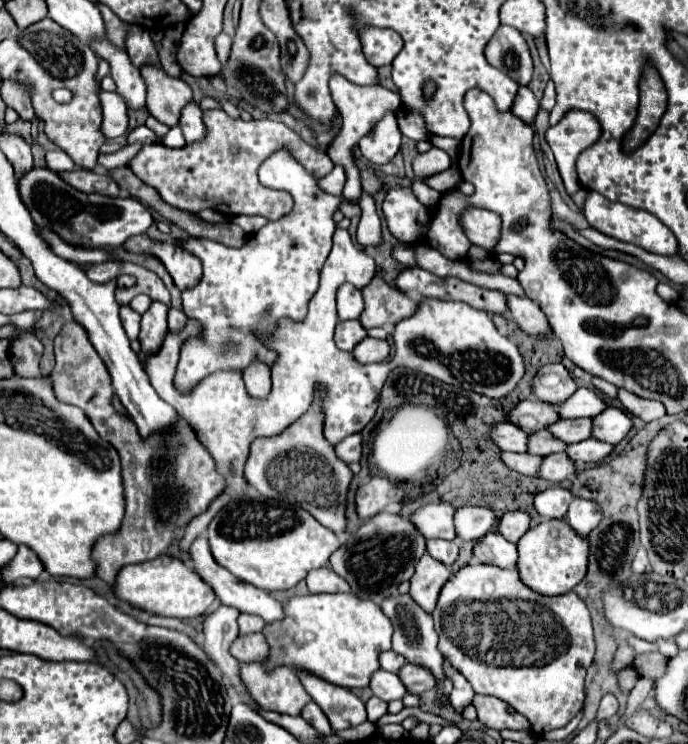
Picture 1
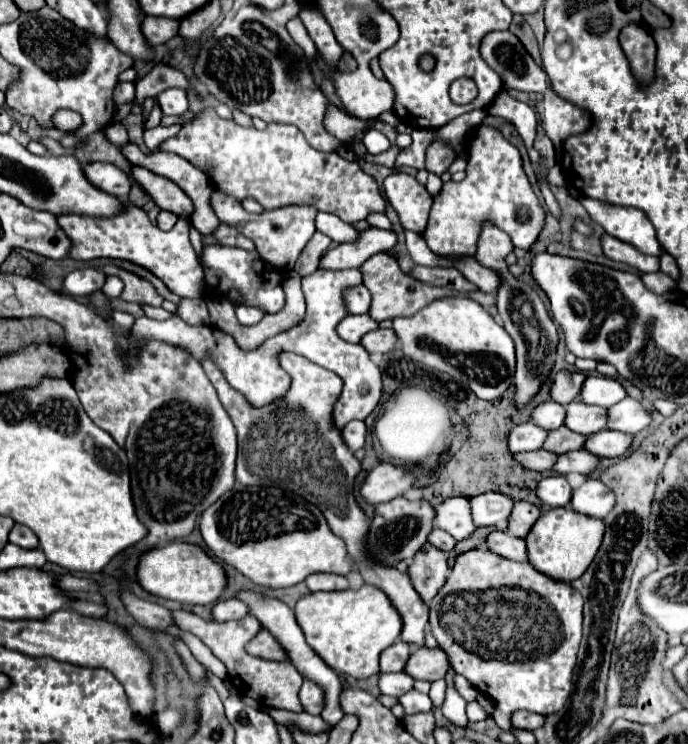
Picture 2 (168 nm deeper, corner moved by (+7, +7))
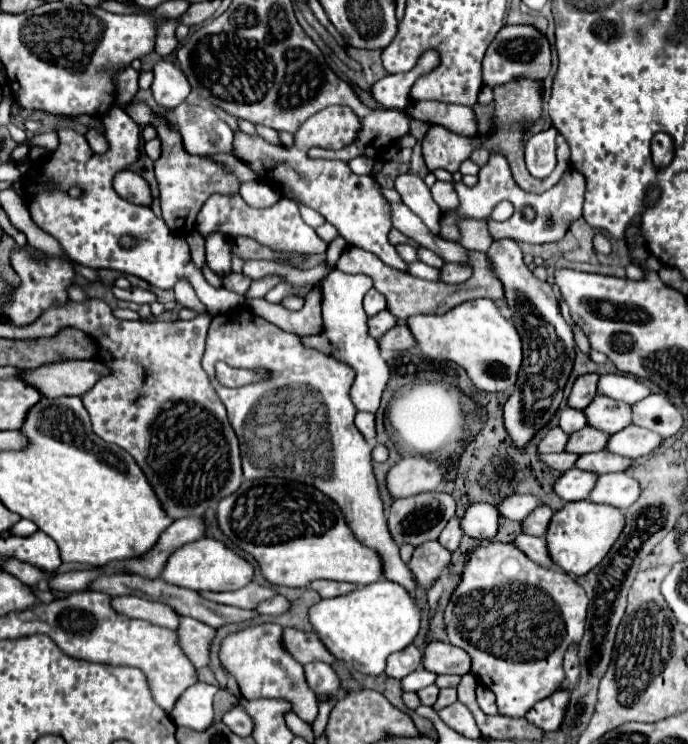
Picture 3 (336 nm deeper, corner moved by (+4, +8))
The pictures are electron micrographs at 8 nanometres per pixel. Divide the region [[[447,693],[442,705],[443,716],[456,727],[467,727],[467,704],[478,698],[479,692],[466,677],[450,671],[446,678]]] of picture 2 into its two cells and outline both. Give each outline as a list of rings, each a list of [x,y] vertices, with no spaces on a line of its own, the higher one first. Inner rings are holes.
[[[450,671],[446,678],[447,693],[445,701],[442,705],[443,716],[456,727],[467,727],[469,719],[467,716],[467,701],[456,692],[455,685],[453,684],[453,671]]]
[[[454,673],[453,684],[455,685],[456,692],[458,692],[467,703],[475,701],[475,699],[478,698],[478,690],[474,688],[474,685],[472,685],[466,677]]]

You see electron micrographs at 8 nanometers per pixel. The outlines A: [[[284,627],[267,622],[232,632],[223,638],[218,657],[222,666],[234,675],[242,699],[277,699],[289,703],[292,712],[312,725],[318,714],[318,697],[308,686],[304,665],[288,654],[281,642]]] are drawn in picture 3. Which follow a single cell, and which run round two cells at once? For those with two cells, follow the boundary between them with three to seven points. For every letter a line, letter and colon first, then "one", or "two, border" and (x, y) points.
A: one

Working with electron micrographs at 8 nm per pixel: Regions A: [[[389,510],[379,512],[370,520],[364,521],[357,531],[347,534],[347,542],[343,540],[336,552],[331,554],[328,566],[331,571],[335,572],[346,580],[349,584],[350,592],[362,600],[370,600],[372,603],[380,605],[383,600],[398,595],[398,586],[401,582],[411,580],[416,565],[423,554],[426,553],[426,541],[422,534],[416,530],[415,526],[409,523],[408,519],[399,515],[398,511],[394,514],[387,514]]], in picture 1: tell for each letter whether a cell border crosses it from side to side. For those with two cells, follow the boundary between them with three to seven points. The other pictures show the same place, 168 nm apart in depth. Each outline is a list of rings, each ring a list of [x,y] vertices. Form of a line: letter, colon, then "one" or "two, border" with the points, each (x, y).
A: one

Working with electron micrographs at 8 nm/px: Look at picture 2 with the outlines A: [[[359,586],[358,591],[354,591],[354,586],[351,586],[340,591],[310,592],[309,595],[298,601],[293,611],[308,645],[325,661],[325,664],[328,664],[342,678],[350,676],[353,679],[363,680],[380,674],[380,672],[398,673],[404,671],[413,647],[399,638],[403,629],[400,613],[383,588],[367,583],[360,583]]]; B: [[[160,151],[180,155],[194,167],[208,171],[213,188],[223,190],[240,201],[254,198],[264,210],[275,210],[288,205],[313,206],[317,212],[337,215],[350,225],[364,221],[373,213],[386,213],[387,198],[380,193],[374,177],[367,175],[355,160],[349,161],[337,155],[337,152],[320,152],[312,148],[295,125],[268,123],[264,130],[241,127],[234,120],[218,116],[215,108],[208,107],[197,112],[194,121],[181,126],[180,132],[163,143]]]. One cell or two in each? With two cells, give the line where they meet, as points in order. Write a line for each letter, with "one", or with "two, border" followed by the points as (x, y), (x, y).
A: two, border (398, 637), (379, 655), (378, 668), (380, 671)
B: one

